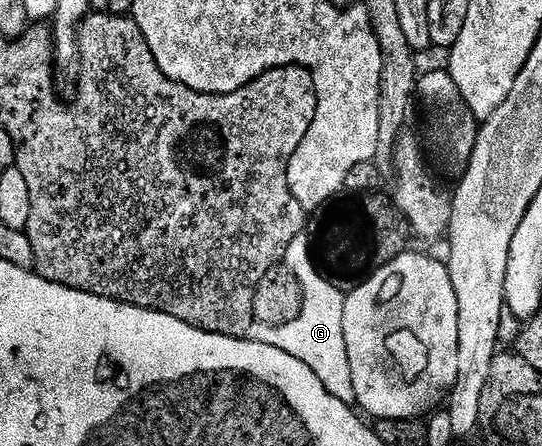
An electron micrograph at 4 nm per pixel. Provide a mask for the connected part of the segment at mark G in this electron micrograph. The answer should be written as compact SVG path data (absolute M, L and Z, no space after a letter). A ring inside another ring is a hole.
M301 233L288 247L284 265L294 272L302 286L302 313L287 325L265 325L258 323L255 338L260 344L275 346L291 358L299 358L323 382L323 386L344 404L356 405L355 386L351 382L351 362L347 358L347 342L343 342L343 306L346 293L340 292L317 270L312 251L312 240L308 233Z

